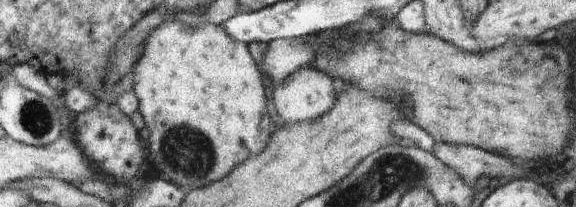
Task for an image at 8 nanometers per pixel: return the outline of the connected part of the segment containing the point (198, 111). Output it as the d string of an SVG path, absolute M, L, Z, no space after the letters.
M178 18L154 28L144 40L144 52L133 65L133 92L150 132L150 156L160 174L183 190L198 189L223 180L242 162L260 154L268 144L268 100L262 74L244 42L232 40L220 25L210 22L186 26Z

